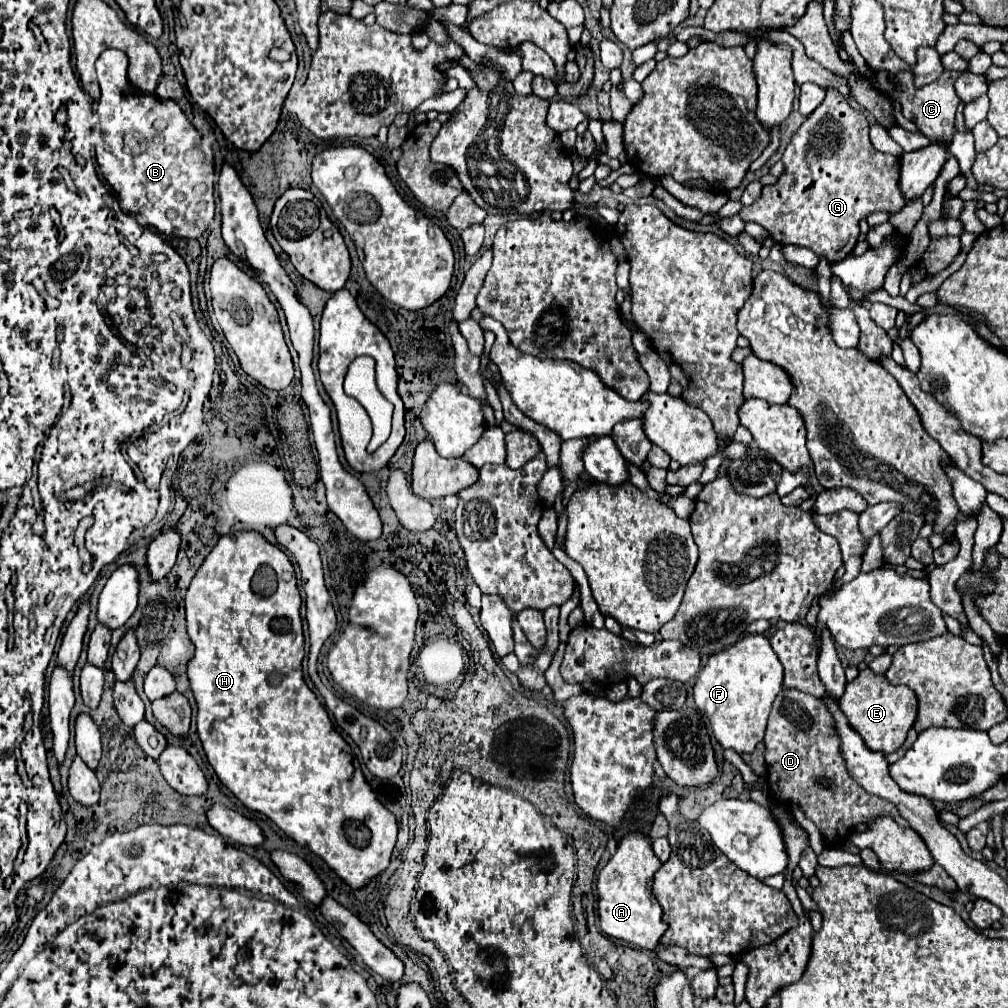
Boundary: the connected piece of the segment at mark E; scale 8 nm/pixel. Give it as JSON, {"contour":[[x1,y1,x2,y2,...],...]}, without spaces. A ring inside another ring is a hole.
{"contour":[[870,668,862,670,856,680,846,684,846,692,838,704,850,722,850,728,862,736,864,744,872,752,882,754,892,754,904,744,906,732,912,728,918,712,916,694,908,686,894,686,886,680,886,676,874,674]]}

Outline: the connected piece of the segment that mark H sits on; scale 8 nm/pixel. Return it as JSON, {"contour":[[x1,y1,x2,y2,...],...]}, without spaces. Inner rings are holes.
{"contour":[[236,532,218,540,186,594,188,634,196,646,194,658,188,664,188,678,198,704,198,736,220,782,246,808,268,816,300,846,320,856,352,890,360,890,388,868,398,822,376,800,362,770,354,768,354,752,348,742,340,734,332,736,334,726,324,706,304,682,300,604,294,566,282,550,266,542,258,532],[262,564,272,566,278,578,278,590,270,598,256,596,250,586,254,572]]}

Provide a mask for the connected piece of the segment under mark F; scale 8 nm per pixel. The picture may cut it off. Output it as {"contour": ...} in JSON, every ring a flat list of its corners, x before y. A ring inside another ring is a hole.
{"contour":[[748,634,742,640,738,640,736,644,728,646,726,650,712,654,708,658,708,662,704,664,704,668,700,670,700,674,696,678,696,684,692,686,692,694,694,694,696,706,708,716,714,736,722,744,722,748,732,748,738,754,754,752,756,744,762,742,762,738,764,738,766,720,768,720,772,702,774,702,776,694,780,692,782,678,784,678,784,668,782,668,778,656,774,654,768,638,764,638,762,634]]}

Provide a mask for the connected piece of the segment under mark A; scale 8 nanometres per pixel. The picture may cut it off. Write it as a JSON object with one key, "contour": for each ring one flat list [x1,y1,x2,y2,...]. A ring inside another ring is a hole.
{"contour":[[632,832,618,844,616,854,600,870,596,882,598,918,600,918,600,928,606,936,630,942,642,950,656,948,656,944,660,942,662,934,668,928,662,920,662,908,650,890,652,876,660,866,662,862,654,856,646,836]]}

